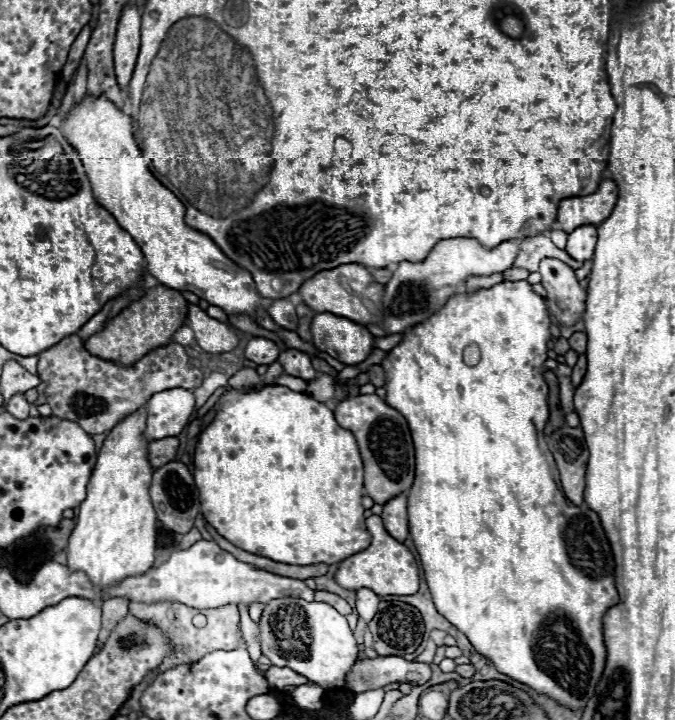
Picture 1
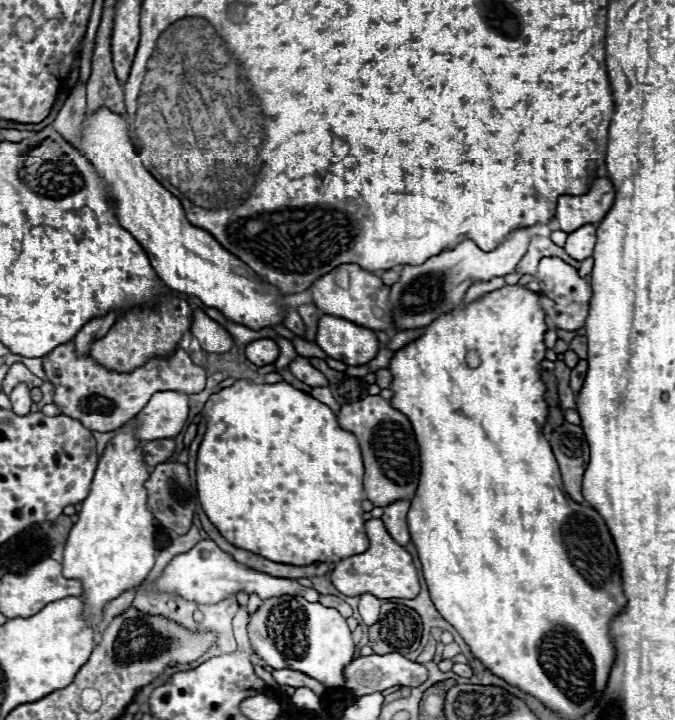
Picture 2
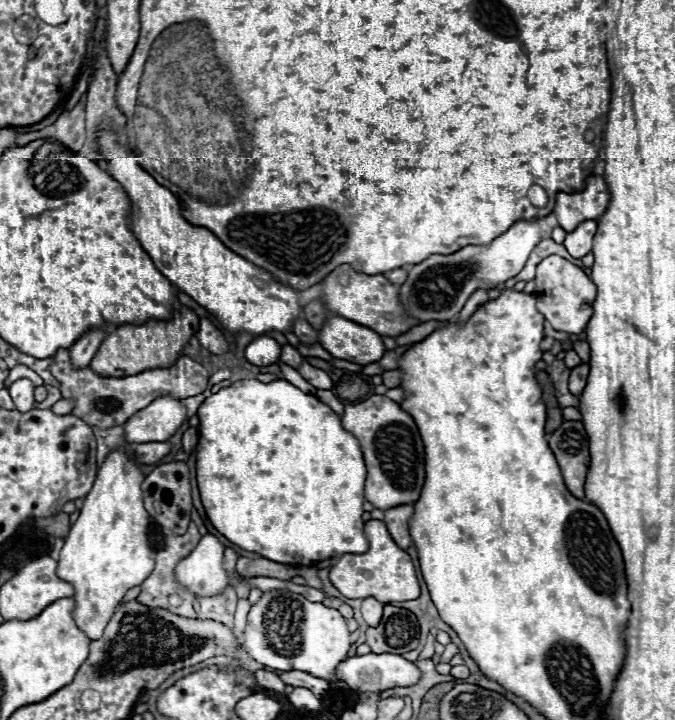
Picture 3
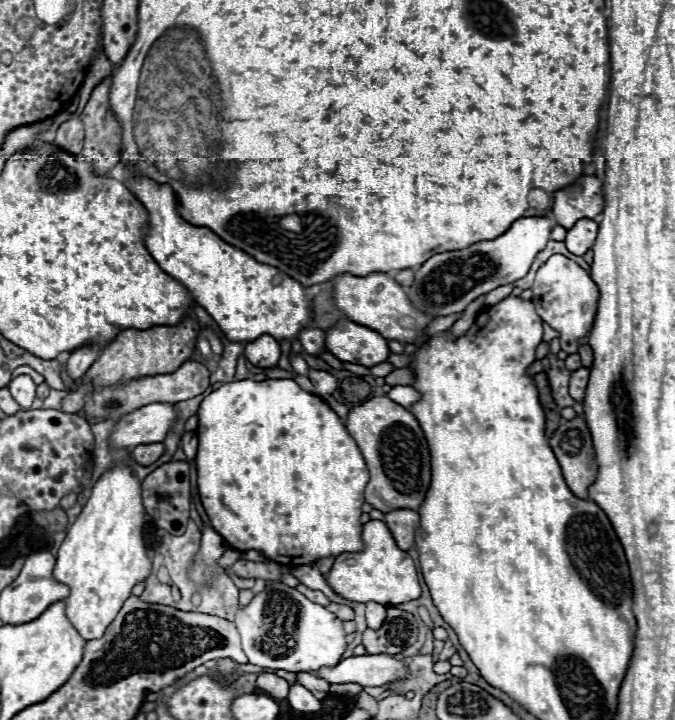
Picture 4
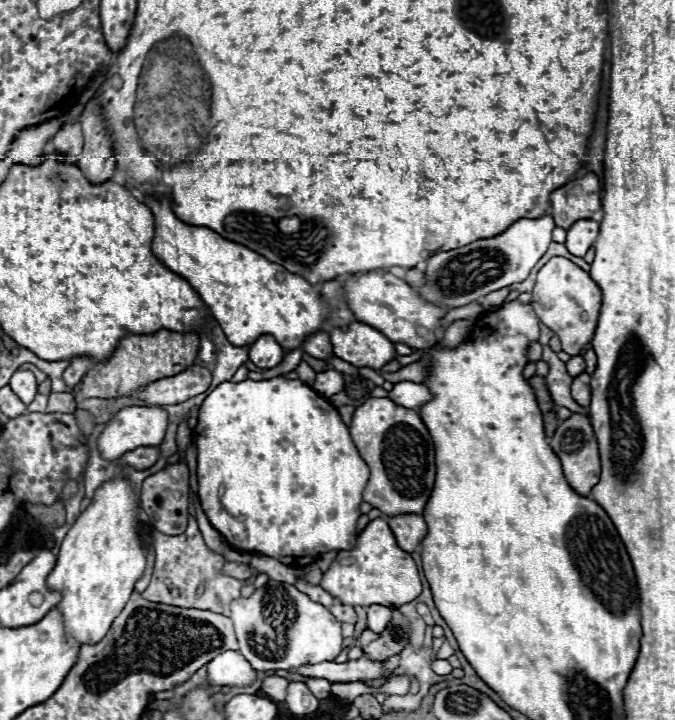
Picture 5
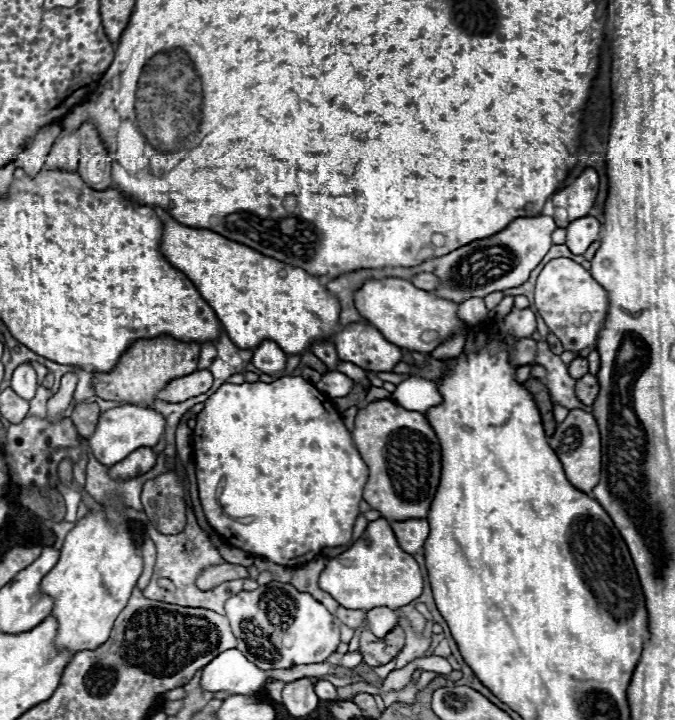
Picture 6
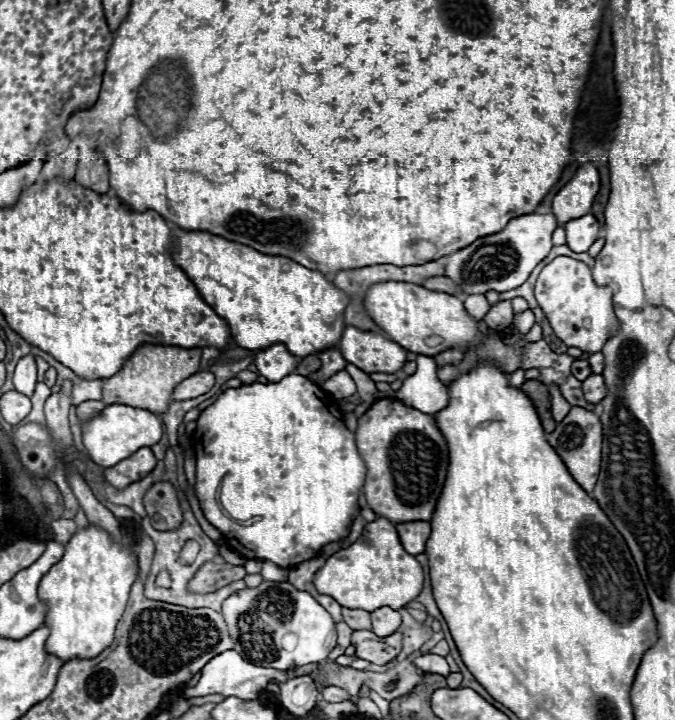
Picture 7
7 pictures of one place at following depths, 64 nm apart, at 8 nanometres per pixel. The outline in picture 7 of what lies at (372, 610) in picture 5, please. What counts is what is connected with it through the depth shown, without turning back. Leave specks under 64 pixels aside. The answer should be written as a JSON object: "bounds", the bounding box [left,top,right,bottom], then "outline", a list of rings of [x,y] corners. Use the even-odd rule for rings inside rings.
{"bounds":[372,606,400,638],"outline":[[[388,606],[378,608],[372,612],[372,632],[380,638],[386,638],[392,634],[392,630],[400,628],[400,612],[392,610]]]}

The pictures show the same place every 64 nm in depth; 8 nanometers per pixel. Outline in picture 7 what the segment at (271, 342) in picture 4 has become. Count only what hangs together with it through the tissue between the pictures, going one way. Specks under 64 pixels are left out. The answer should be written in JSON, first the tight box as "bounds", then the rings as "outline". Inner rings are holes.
{"bounds":[254,344,298,382],"outline":[[[272,344],[272,346],[256,352],[254,364],[256,364],[260,376],[268,378],[270,382],[278,382],[280,378],[292,374],[298,362],[282,344]]]}

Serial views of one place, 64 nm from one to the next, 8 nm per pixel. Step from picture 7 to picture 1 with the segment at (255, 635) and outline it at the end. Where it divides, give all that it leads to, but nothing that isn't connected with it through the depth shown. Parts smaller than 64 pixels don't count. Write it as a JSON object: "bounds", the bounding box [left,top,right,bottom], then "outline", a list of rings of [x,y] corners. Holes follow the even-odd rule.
{"bounds":[260,598,358,688],"outline":[[[280,598],[264,608],[260,646],[274,666],[286,666],[326,688],[344,686],[348,670],[358,660],[358,644],[346,616],[324,602],[304,602],[302,598]]]}

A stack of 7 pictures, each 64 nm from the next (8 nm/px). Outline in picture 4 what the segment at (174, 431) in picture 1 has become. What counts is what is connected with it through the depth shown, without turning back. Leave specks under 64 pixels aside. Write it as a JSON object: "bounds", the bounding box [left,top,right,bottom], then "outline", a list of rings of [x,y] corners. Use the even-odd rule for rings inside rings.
{"bounds":[110,402,178,448],"outline":[[[154,402],[142,406],[116,422],[110,442],[116,448],[130,448],[148,442],[164,442],[176,418],[178,410],[170,402]]]}

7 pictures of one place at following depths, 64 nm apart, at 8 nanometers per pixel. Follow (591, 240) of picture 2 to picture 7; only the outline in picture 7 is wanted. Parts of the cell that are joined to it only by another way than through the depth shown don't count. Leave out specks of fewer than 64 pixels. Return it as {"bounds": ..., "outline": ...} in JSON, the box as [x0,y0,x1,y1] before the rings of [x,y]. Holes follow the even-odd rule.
{"bounds":[564,214,598,254],"outline":[[[592,214],[570,220],[564,224],[564,228],[566,228],[568,246],[576,254],[586,252],[592,246],[592,242],[598,238],[598,220]]]}

